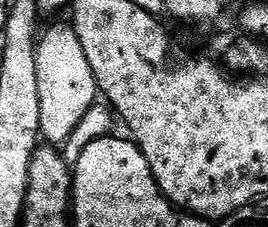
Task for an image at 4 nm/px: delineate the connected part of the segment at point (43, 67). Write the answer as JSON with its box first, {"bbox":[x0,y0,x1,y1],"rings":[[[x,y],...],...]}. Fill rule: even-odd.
{"bbox":[35,26,97,146],"rings":[[[70,26],[51,28],[42,33],[35,49],[37,54],[37,94],[41,94],[41,136],[48,145],[62,146],[67,143],[69,134],[77,130],[77,122],[85,118],[88,110],[97,103],[97,89],[93,70],[89,66],[89,58],[85,58],[85,50],[81,50],[81,42],[75,29]]]}

